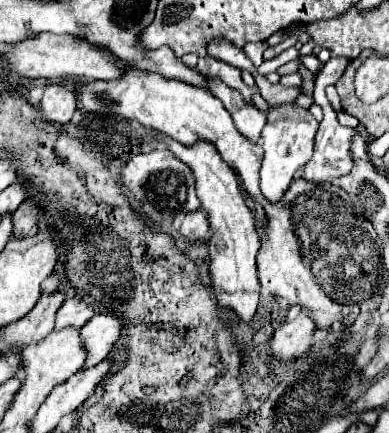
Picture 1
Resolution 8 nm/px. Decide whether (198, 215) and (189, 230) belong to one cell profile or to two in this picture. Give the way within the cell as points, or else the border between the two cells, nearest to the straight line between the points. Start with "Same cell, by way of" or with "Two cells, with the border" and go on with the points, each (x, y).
Same cell, by way of (195, 223)

